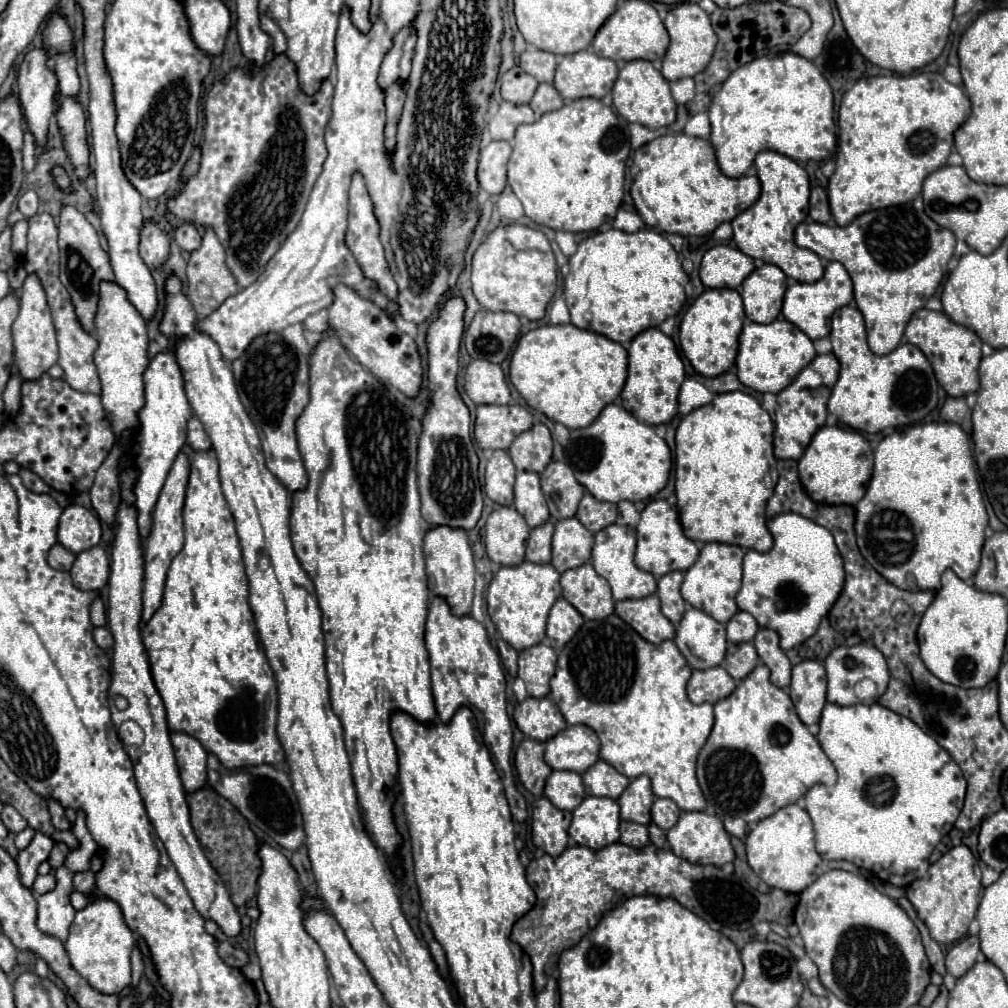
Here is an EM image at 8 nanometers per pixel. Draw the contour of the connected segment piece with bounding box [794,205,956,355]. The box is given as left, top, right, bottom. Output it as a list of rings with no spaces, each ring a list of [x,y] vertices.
[[[912,205],[862,213],[848,227],[830,227],[808,219],[796,227],[794,239],[798,247],[846,267],[854,281],[857,308],[866,321],[868,345],[876,355],[886,355],[898,347],[912,313],[926,305],[944,279],[956,245],[952,231],[936,225]]]

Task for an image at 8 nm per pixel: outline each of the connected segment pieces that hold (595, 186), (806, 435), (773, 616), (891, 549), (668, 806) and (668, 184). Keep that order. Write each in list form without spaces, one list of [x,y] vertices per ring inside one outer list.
[[[584,97],[564,105],[558,111],[542,115],[530,125],[520,125],[514,137],[514,151],[508,163],[508,185],[522,201],[526,215],[554,231],[584,233],[612,223],[624,197],[624,171],[630,155],[626,121],[612,113],[600,99]]]
[[[832,353],[818,355],[810,365],[802,369],[802,373],[784,389],[778,393],[778,411],[774,415],[774,455],[778,459],[800,459],[804,455],[804,449],[808,447],[812,435],[824,427],[826,423],[826,403],[828,397],[820,395],[820,391],[830,391],[836,383],[840,371],[840,363]]]
[[[798,513],[776,515],[768,525],[770,529],[774,527],[774,547],[768,553],[746,553],[742,565],[742,589],[736,595],[736,603],[742,611],[754,615],[760,627],[774,629],[780,635],[780,647],[788,651],[812,637],[820,619],[836,603],[844,587],[844,565],[834,537],[826,527]]]
[[[924,423],[924,425],[910,425],[910,427],[896,429],[892,435],[888,435],[880,441],[880,445],[873,452],[873,458],[872,479],[870,479],[868,491],[860,499],[860,503],[856,505],[856,537],[858,537],[858,549],[864,555],[864,559],[884,579],[888,579],[892,585],[896,585],[900,589],[908,589],[908,591],[918,591],[918,589],[938,591],[940,589],[940,575],[946,569],[952,569],[964,581],[972,579],[974,573],[978,571],[978,565],[980,565],[980,551],[982,551],[982,545],[984,545],[984,531],[986,531],[986,525],[988,525],[988,515],[986,515],[986,507],[984,507],[980,487],[978,487],[978,477],[976,477],[976,467],[974,467],[974,459],[972,459],[970,439],[962,431],[962,427],[956,425],[956,423]]]
[[[656,799],[652,805],[652,821],[664,831],[668,831],[678,821],[678,815],[680,809],[672,799]]]
[[[698,113],[692,119],[688,119],[684,133],[656,137],[654,141],[650,141],[634,153],[630,167],[634,179],[630,195],[634,199],[638,215],[644,219],[646,225],[658,229],[660,233],[710,235],[720,223],[732,221],[758,199],[758,177],[726,177],[718,169],[712,143],[706,141],[708,137],[708,115]]]

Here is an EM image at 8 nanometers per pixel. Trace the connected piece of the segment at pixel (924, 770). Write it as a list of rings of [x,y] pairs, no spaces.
[[[826,703],[824,711],[822,711],[822,719],[820,719],[820,733],[818,733],[818,741],[820,747],[824,749],[824,753],[828,755],[828,759],[834,763],[834,767],[838,769],[838,783],[832,787],[824,787],[824,785],[816,785],[806,793],[806,811],[814,823],[814,831],[816,831],[816,851],[820,853],[820,857],[824,861],[832,861],[832,859],[844,859],[850,861],[858,867],[864,867],[866,871],[870,871],[872,875],[876,875],[880,881],[886,881],[890,885],[896,887],[906,887],[912,881],[924,877],[924,873],[928,871],[928,857],[932,853],[932,849],[938,845],[938,841],[952,829],[954,821],[958,819],[960,811],[964,805],[966,795],[966,779],[960,771],[960,767],[956,765],[956,761],[930,737],[926,735],[916,723],[912,723],[908,717],[902,717],[878,703],[872,705],[850,705],[850,707],[840,707],[840,705],[832,705]]]

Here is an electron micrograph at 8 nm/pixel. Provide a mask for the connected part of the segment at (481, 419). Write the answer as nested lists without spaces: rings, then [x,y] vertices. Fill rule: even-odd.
[[[480,405],[476,411],[474,437],[480,449],[508,449],[508,445],[532,427],[530,409],[522,405]]]

